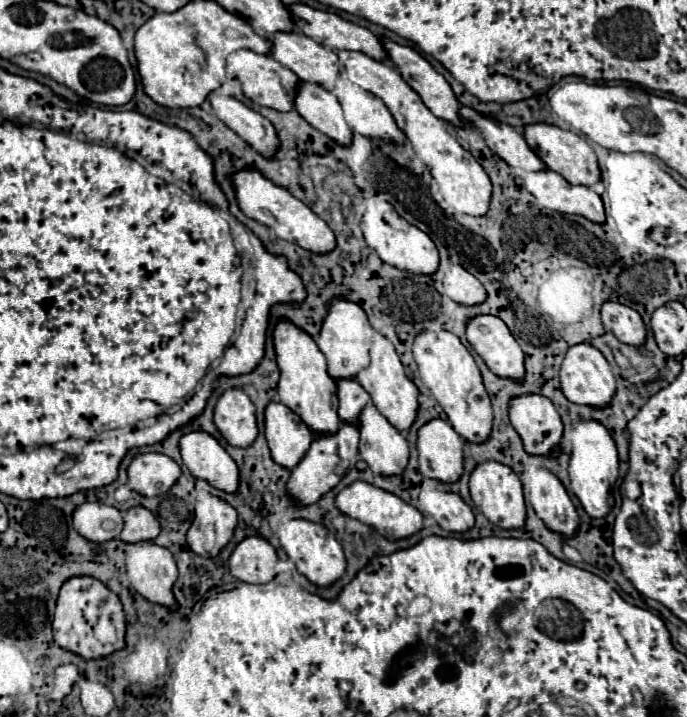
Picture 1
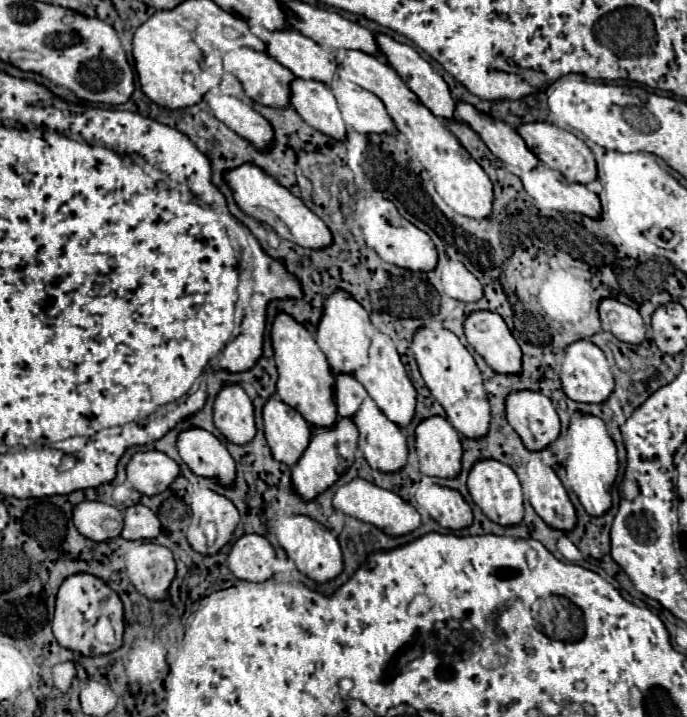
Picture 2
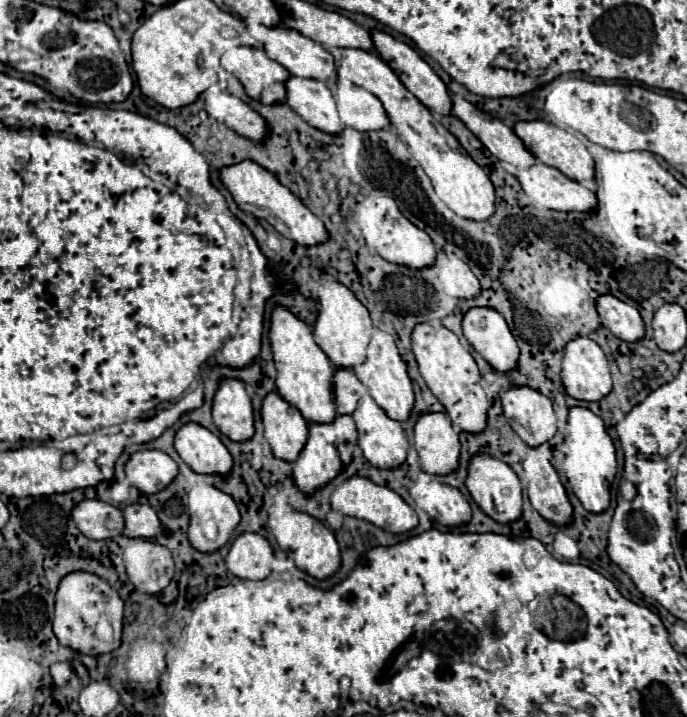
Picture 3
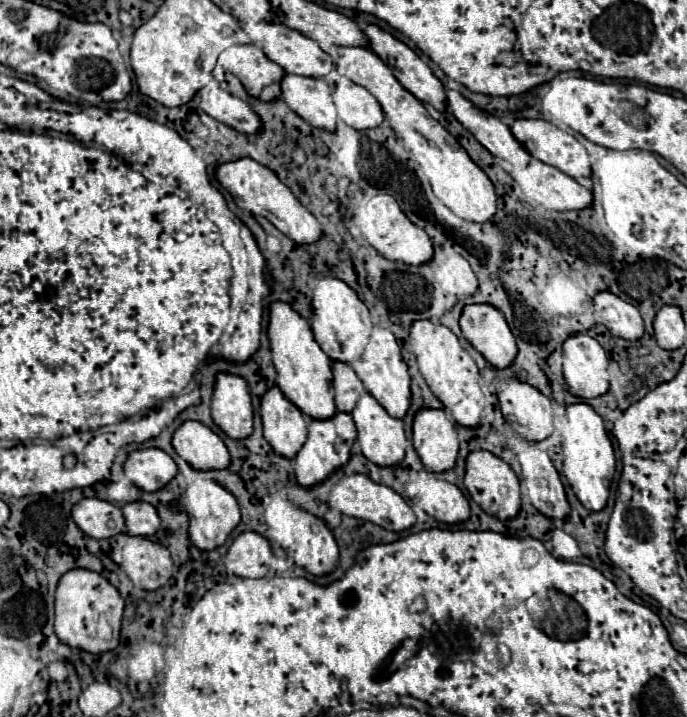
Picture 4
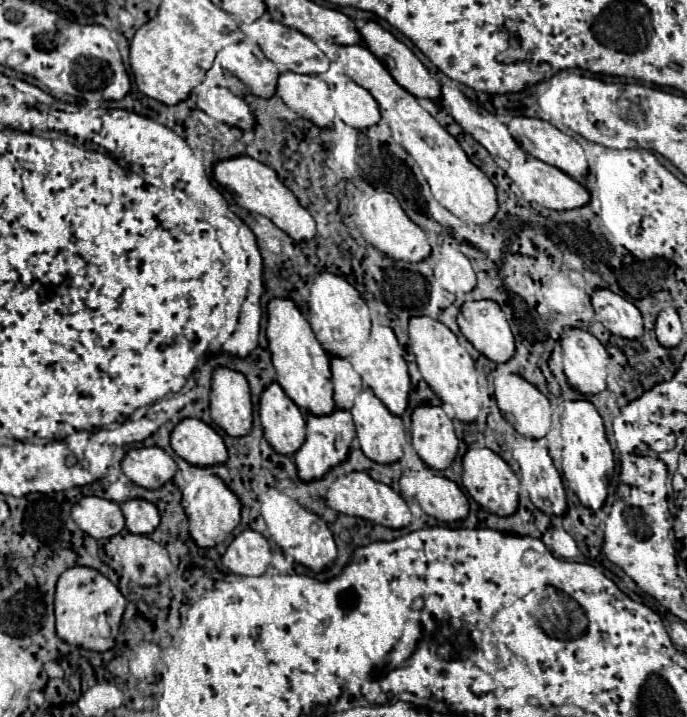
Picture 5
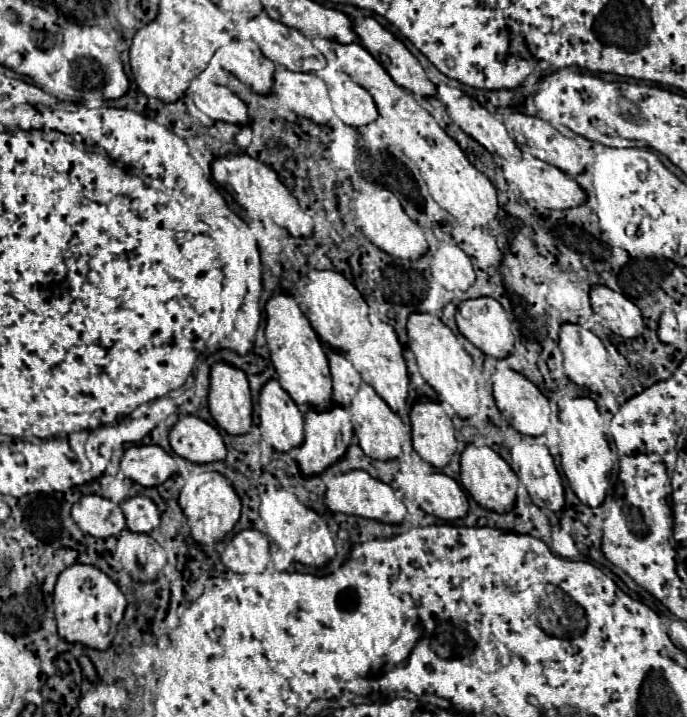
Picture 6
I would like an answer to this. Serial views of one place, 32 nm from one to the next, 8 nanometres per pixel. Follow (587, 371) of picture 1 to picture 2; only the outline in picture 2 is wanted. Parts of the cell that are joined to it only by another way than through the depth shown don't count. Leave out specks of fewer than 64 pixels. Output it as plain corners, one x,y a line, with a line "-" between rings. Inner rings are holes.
580,340
566,348
560,380
562,380
564,394
574,402
584,402
584,404
602,404
608,400
608,396
614,390
614,376
612,376
610,364
602,354
602,350
594,346
590,340

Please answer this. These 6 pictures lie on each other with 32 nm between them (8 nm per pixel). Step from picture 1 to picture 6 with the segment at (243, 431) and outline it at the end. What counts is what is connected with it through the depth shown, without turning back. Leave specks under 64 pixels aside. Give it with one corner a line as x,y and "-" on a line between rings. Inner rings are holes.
216,364
210,378
210,414
216,424
232,436
246,434
252,428
250,386
238,368

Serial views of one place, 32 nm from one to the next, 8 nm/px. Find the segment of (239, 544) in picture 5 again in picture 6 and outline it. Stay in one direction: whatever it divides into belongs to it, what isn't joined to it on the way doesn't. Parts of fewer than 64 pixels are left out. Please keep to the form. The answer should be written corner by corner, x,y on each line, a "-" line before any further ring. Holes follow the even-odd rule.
242,530
220,556
222,564
238,574
262,572
270,562
270,544
256,530

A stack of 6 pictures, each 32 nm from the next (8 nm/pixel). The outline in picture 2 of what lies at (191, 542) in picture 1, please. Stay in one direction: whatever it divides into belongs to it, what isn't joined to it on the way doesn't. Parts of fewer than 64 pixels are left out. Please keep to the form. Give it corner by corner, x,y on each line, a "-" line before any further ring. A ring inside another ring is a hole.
200,488
192,496
190,506
192,506
192,522
188,528
190,546
202,556
218,554
218,550
230,542
232,532
240,520
236,506
228,498
208,488

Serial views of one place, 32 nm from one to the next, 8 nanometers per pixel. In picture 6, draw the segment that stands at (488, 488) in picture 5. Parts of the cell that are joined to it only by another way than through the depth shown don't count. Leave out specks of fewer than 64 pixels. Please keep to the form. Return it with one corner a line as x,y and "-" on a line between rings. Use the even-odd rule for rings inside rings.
468,446
462,454
462,470
460,470
460,482
464,484
464,488
468,490
468,494
486,510
504,514
510,512
514,506
514,498
516,498
516,490
518,490
518,478
516,474
510,470
508,462
498,456
492,448
484,446
484,448
474,448

